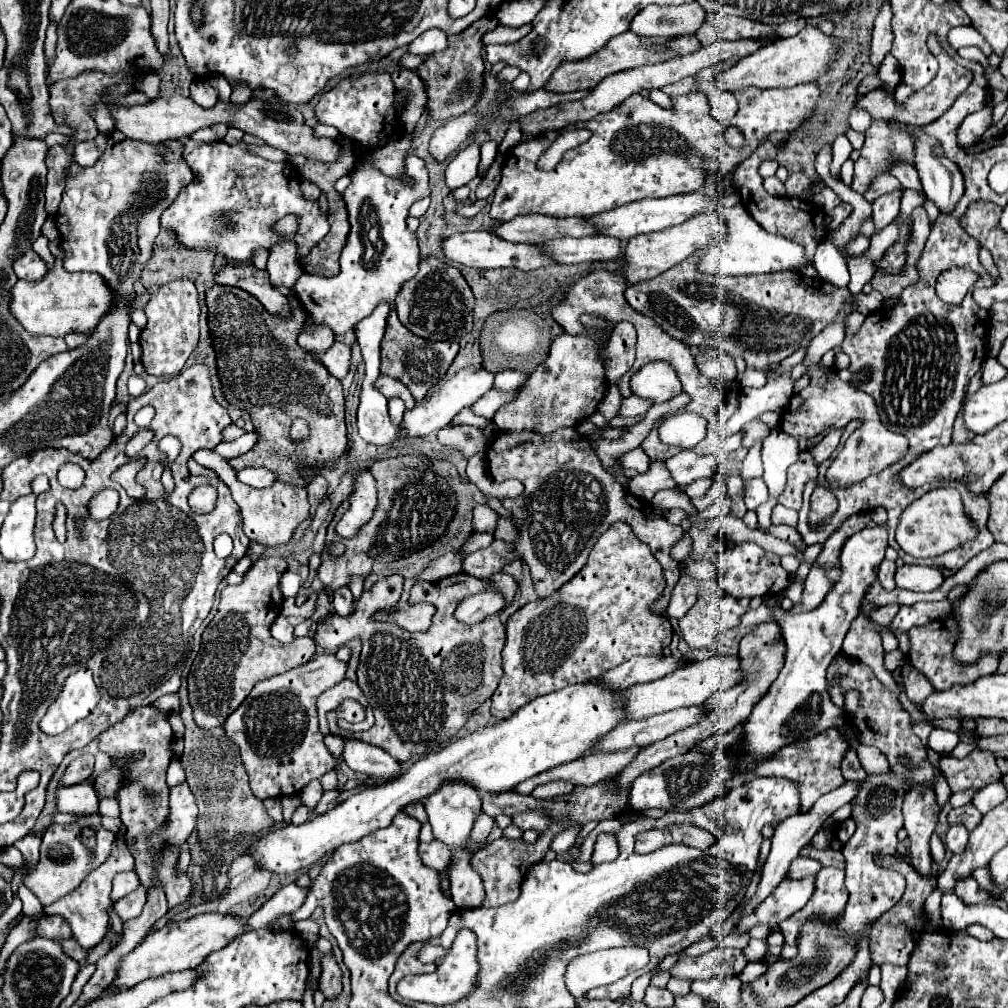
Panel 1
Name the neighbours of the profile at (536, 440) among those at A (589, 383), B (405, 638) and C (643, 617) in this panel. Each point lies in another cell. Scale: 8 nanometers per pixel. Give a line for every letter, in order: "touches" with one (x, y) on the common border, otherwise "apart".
A: touches (537, 431)
B: touches (480, 578)
C: touches (639, 540)

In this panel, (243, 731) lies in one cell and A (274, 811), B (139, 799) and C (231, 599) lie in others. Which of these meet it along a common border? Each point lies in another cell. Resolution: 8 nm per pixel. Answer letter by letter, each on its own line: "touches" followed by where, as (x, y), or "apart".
A: touches (271, 798)
B: apart
C: touches (265, 679)

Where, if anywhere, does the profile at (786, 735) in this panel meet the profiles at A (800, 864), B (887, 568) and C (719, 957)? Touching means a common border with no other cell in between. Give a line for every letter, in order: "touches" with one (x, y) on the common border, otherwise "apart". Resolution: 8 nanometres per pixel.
A: apart
B: touches (878, 567)
C: apart

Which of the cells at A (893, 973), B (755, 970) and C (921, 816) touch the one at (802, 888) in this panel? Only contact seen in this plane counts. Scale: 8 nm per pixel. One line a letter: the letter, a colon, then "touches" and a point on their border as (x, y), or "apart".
A: apart
B: apart
C: apart

